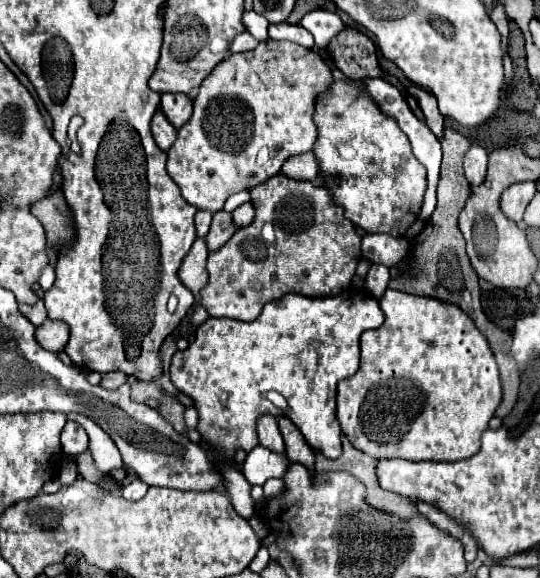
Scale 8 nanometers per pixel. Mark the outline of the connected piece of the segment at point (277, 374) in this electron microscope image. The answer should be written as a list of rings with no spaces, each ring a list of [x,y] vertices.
[[[353,287],[353,289],[347,289],[335,297],[305,297],[305,295],[299,295],[299,293],[289,293],[285,295],[283,299],[275,301],[275,303],[267,303],[261,311],[261,315],[255,319],[255,321],[239,321],[239,319],[215,319],[215,317],[209,317],[199,329],[197,329],[197,335],[195,335],[195,341],[189,345],[187,351],[177,351],[173,355],[173,363],[171,363],[171,381],[175,383],[175,387],[179,391],[183,391],[185,395],[189,395],[193,401],[195,401],[195,407],[199,411],[199,433],[203,435],[203,441],[209,443],[211,447],[219,449],[225,453],[227,459],[233,459],[235,455],[235,449],[245,449],[247,453],[259,445],[257,441],[257,431],[255,431],[255,421],[261,413],[271,413],[275,417],[283,415],[281,409],[277,409],[271,401],[263,399],[263,393],[267,391],[277,391],[285,397],[287,401],[287,409],[285,409],[285,415],[299,427],[299,431],[303,433],[305,441],[311,445],[313,451],[321,451],[325,457],[329,459],[337,459],[341,455],[341,433],[339,433],[339,423],[337,423],[337,417],[335,417],[335,395],[337,395],[337,381],[345,379],[345,377],[351,377],[357,369],[359,369],[359,337],[363,331],[367,329],[377,329],[381,327],[383,323],[383,313],[381,313],[381,307],[379,307],[379,301],[373,299],[373,295],[369,295],[367,291],[359,289],[359,287]]]

